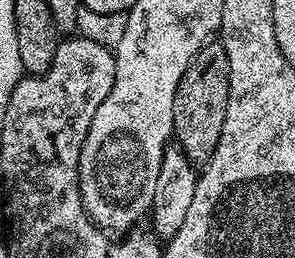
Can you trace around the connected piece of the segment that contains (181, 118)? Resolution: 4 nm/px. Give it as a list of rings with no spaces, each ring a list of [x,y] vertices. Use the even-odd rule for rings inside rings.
[[[212,39],[201,47],[201,51],[197,51],[189,67],[185,67],[177,95],[173,95],[173,137],[192,165],[202,167],[213,155],[221,139],[228,103],[229,59],[225,55],[222,40]]]

